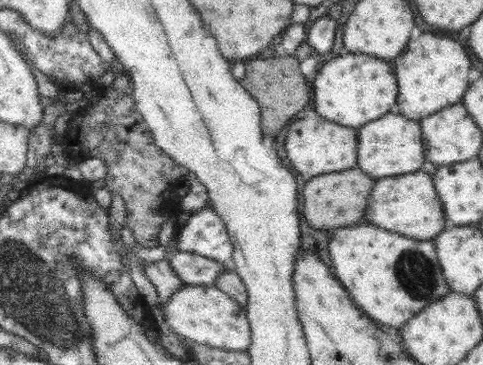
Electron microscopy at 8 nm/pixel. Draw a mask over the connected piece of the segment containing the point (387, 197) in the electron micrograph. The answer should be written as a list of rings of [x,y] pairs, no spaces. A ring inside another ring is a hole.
[[[423,171],[375,179],[362,222],[414,240],[430,240],[449,227],[432,177]]]

